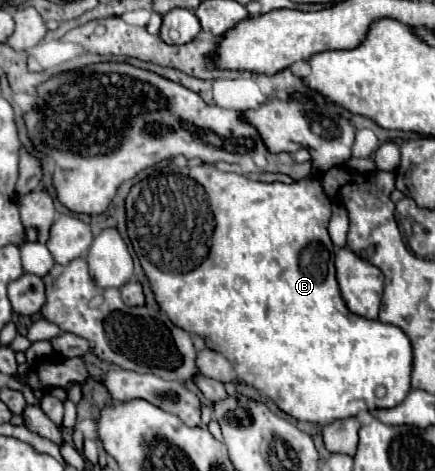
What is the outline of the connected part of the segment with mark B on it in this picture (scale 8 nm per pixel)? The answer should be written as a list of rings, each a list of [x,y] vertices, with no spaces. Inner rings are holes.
[[[168,165],[152,177],[138,181],[126,199],[126,221],[128,221],[128,235],[134,245],[134,251],[142,263],[142,269],[150,281],[150,287],[156,295],[160,309],[168,315],[168,319],[188,331],[202,335],[208,339],[208,347],[222,353],[234,367],[236,375],[254,385],[258,391],[266,393],[284,413],[292,415],[300,421],[310,421],[318,425],[328,425],[336,419],[354,417],[360,411],[374,411],[374,409],[392,409],[404,401],[410,393],[412,385],[412,343],[408,335],[396,327],[382,321],[372,321],[360,315],[350,313],[346,307],[340,287],[336,281],[336,267],[334,267],[334,243],[328,235],[328,223],[332,215],[332,201],[323,193],[316,192],[320,197],[310,197],[308,179],[286,183],[262,183],[262,181],[248,181],[244,175],[238,173],[224,173],[214,167],[176,167]]]

